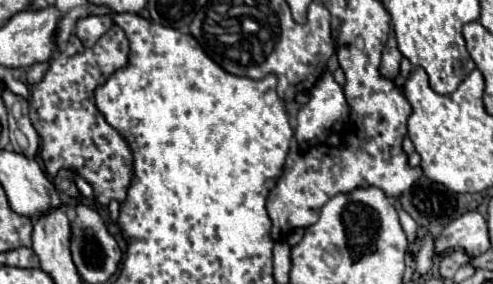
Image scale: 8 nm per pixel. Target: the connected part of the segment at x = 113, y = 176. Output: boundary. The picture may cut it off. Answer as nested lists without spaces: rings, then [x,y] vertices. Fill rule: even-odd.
[[[119,26],[103,34],[93,48],[85,48],[77,36],[71,36],[65,50],[51,60],[43,80],[31,86],[29,116],[41,138],[41,156],[47,174],[55,176],[61,168],[73,170],[93,186],[95,200],[105,206],[111,200],[125,202],[125,190],[133,180],[133,154],[125,138],[97,110],[93,90],[105,84],[125,62],[129,62],[129,42]]]

